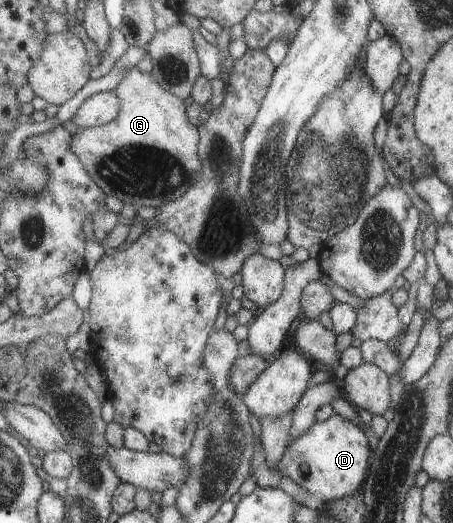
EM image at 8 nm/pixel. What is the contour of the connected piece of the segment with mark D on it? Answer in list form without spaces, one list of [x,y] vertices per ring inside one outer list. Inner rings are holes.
[[[334,413],[321,422],[310,424],[299,436],[287,443],[275,470],[281,477],[292,479],[322,502],[350,495],[365,481],[364,471],[369,467],[368,439],[350,420]]]

